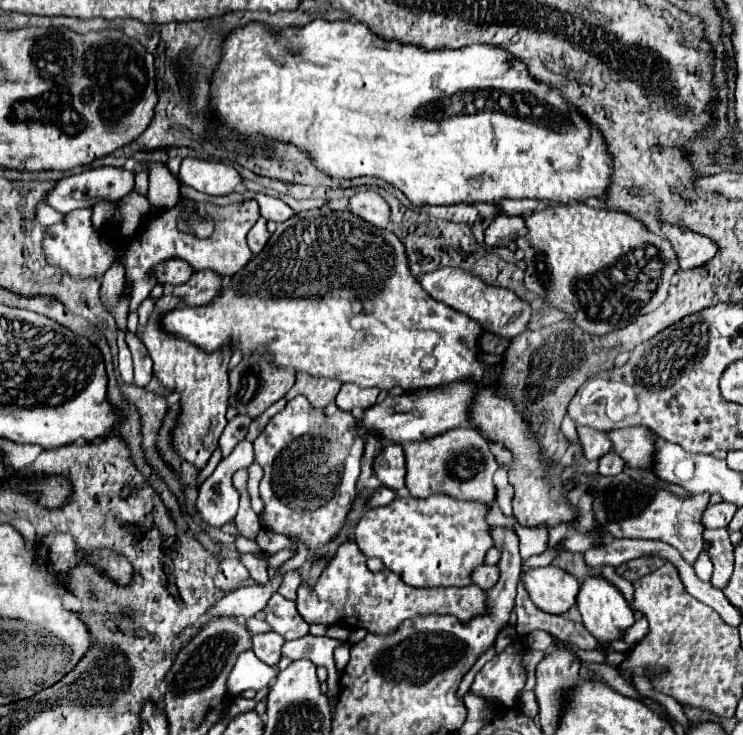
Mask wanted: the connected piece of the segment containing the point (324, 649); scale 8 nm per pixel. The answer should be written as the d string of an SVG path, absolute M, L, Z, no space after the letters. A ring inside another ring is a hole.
M307 634L301 637L299 641L287 641L283 645L283 649L281 649L281 653L283 655L287 653L285 657L291 657L291 661L295 661L295 659L309 659L315 665L323 665L327 669L328 681L331 682L327 682L328 689L326 695L331 699L333 712L339 694L339 677L333 654L335 649L343 643L331 637ZM285 647L287 647L287 651L285 651Z

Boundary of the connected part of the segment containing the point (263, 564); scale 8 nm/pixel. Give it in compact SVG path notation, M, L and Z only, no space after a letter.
M239 553L239 561L247 567L249 575L257 581L257 583L267 583L267 561L265 559L257 559L251 553Z

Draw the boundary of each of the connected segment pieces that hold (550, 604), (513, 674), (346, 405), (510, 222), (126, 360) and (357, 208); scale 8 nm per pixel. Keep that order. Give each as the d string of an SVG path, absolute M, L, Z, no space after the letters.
M555 565L531 567L521 573L521 581L531 601L547 613L569 611L579 593L579 581Z
M507 647L503 653L497 653L475 677L473 685L471 685L471 691L479 697L489 697L489 699L495 699L499 701L505 709L511 709L511 707L517 707L517 693L523 689L525 685L525 669L521 667L521 653L515 653L513 647Z
M345 383L337 395L337 407L343 411L351 411L355 407L361 409L369 409L375 401L377 401L379 389L371 387L371 389L361 389L359 385L353 383Z
M499 213L485 231L485 243L491 247L507 247L517 237L525 235L525 221L521 217L507 217Z
M119 333L119 337L117 337L117 345L119 345L119 373L121 373L121 379L125 383L133 383L133 363L131 363L131 353L127 349L123 333Z
M361 191L355 193L349 199L349 211L365 219L367 223L375 227L387 227L389 223L389 205L385 199L373 191Z

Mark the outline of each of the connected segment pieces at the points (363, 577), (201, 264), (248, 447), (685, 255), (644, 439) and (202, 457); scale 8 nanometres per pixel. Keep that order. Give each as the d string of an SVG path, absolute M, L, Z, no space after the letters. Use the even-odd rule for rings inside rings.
M347 541L345 545L339 547L337 555L321 573L313 589L307 589L305 581L301 583L297 593L297 611L307 623L323 623L323 625L341 623L351 629L365 627L369 633L387 635L395 631L401 621L425 613L441 613L441 615L449 613L459 617L461 621L469 621L473 615L485 613L485 593L477 585L417 589L403 583L403 579L393 575L393 571L389 569L381 573L371 573L365 567L365 555L361 555L359 547L353 541Z
M245 199L225 207L215 203L195 203L193 213L199 217L199 221L203 223L205 221L203 217L207 215L211 217L211 223L213 223L213 233L207 239L199 239L191 231L179 229L179 223L183 221L185 213L187 209L181 207L179 203L171 209L149 213L143 225L139 227L137 235L133 235L127 241L115 241L103 229L97 229L91 223L91 209L77 209L67 213L63 217L63 223L47 227L43 237L43 253L49 265L63 269L73 279L89 279L89 277L101 279L109 267L113 267L115 263L121 263L125 267L127 279L131 279L133 311L135 311L139 303L147 299L151 289L157 285L157 279L151 273L153 267L157 267L167 259L179 257L189 261L197 271L209 269L217 275L233 275L251 259L251 251L247 247L245 235L261 217L259 205L255 199Z
M243 439L227 459L223 459L213 475L199 487L197 513L211 527L223 527L231 523L239 509L239 491L233 487L231 477L237 469L253 463L253 445Z
M663 225L663 233L669 237L673 249L677 251L681 269L705 265L717 251L717 245L709 237L681 229L677 225Z
M645 425L607 431L607 437L613 443L613 451L633 469L649 469L653 465L653 453L657 443L653 435L655 433Z
M167 293L161 299L157 299L155 311L149 317L147 329L143 333L143 343L153 359L153 373L159 379L159 383L171 393L179 393L181 397L181 413L171 433L173 451L187 463L195 465L197 469L203 469L209 457L213 455L213 451L217 449L219 435L227 425L225 419L225 411L229 405L227 363L231 351L217 351L217 355L205 355L205 351L197 351L197 347L189 347L189 343L181 343L181 339L169 339L169 335L161 335L161 331L157 331L153 323L157 323L163 311L171 311L173 307L179 307L179 297Z

